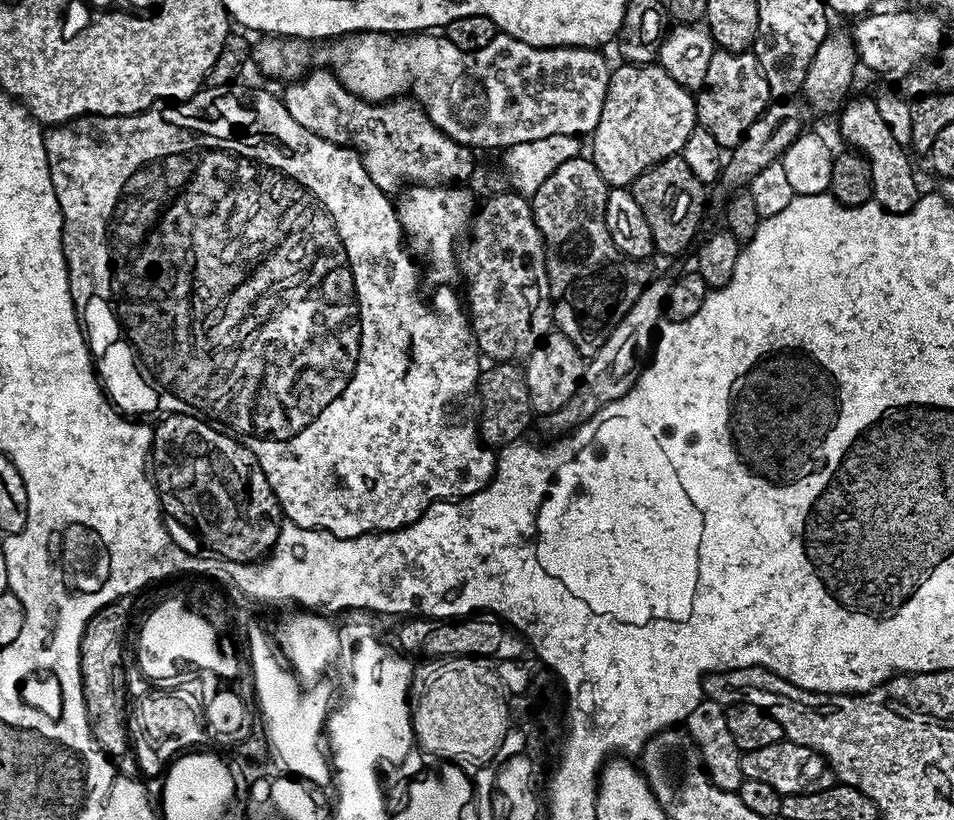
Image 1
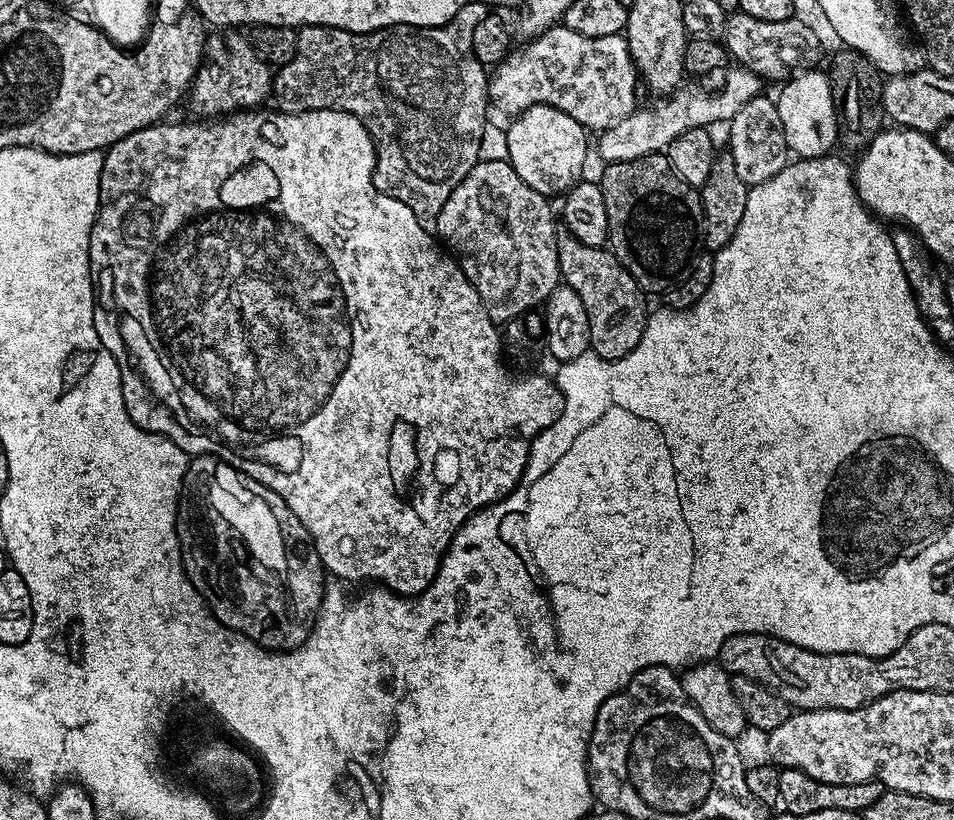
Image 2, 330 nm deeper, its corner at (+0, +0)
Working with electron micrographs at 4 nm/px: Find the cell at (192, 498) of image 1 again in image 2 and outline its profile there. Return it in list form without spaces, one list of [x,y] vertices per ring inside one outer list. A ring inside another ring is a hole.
[[[219,455],[192,456],[184,475],[184,486],[178,505],[176,536],[180,539],[180,555],[184,561],[184,573],[190,578],[190,582],[196,587],[204,603],[212,609],[212,613],[227,628],[232,628],[236,632],[241,632],[244,636],[249,636],[261,648],[278,652],[291,652],[292,649],[302,646],[308,641],[308,635],[312,633],[313,628],[316,626],[316,615],[324,597],[326,569],[320,563],[320,556],[316,553],[315,543],[306,525],[300,521],[300,517],[292,513],[290,506],[286,506],[283,498],[278,494],[274,494],[274,490],[262,486],[262,482],[250,478],[244,472],[239,472],[234,465],[228,464]]]

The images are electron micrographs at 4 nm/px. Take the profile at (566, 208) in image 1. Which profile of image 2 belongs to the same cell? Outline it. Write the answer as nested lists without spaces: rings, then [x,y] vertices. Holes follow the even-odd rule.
[[[566,230],[557,231],[556,249],[560,263],[560,279],[568,284],[582,298],[582,306],[586,306],[588,319],[588,343],[591,351],[606,360],[617,360],[642,338],[646,311],[640,305],[640,289],[636,280],[618,262],[607,247],[595,248],[586,246],[586,242],[578,242]]]

